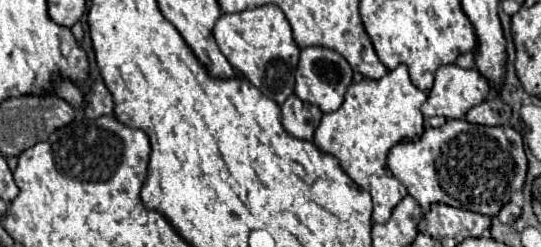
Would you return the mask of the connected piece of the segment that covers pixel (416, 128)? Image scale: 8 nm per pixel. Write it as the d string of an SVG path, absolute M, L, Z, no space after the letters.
M399 64L395 70L379 80L361 80L347 88L345 102L339 110L323 114L313 142L339 158L341 168L347 176L367 190L373 198L373 222L387 222L393 208L407 196L407 188L389 172L387 154L389 150L407 136L419 136L425 130L421 104L427 94L421 92L411 80L407 66Z

